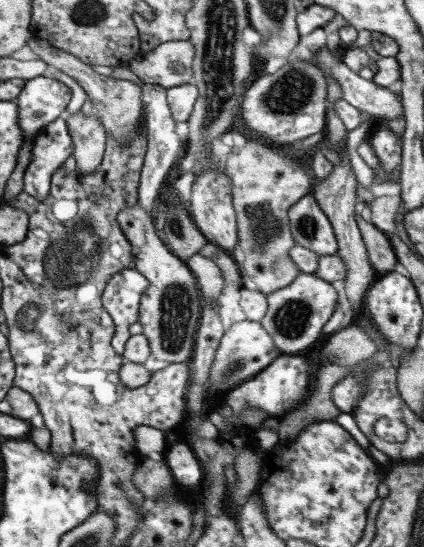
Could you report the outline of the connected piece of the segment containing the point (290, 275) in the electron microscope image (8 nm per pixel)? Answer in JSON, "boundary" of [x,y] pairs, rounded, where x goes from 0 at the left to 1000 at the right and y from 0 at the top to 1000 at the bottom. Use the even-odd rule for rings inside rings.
{"boundary":[[[599,250],[583,252],[578,267],[550,271],[538,280],[526,305],[526,316],[540,327],[547,377],[557,397],[559,452],[573,466],[566,484],[566,506],[575,523],[590,523],[601,532],[637,537],[653,528],[682,521],[705,503],[700,486],[677,470],[679,455],[696,448],[682,426],[682,402],[677,388],[703,364],[733,353],[738,347],[738,327],[672,285],[656,267],[634,261],[599,258]]]}

